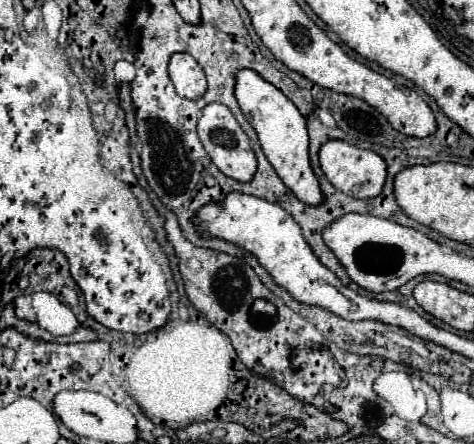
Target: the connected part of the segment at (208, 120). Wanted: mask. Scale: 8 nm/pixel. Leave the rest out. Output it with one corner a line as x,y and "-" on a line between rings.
208,104
198,120
198,136
208,152
208,156
212,158
212,162
230,178
238,180
238,182
250,182
254,172
256,172
256,156
250,148
250,140
244,134
244,130
240,128
240,124
236,122
234,114
224,106
224,104

